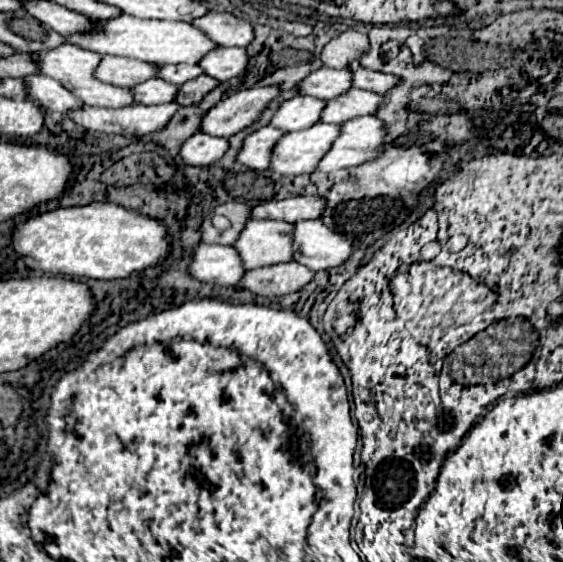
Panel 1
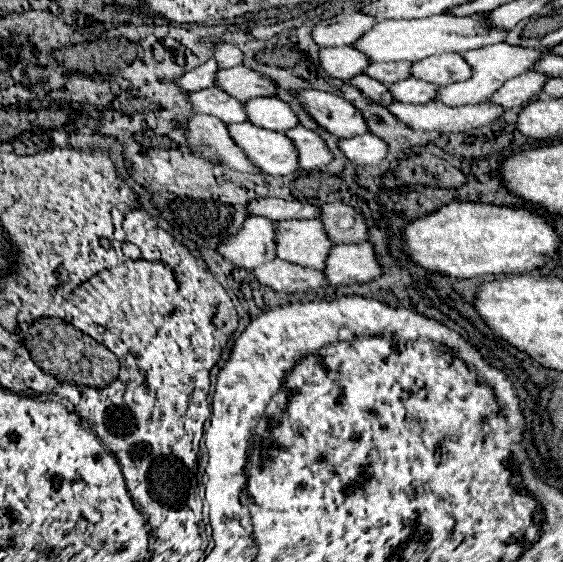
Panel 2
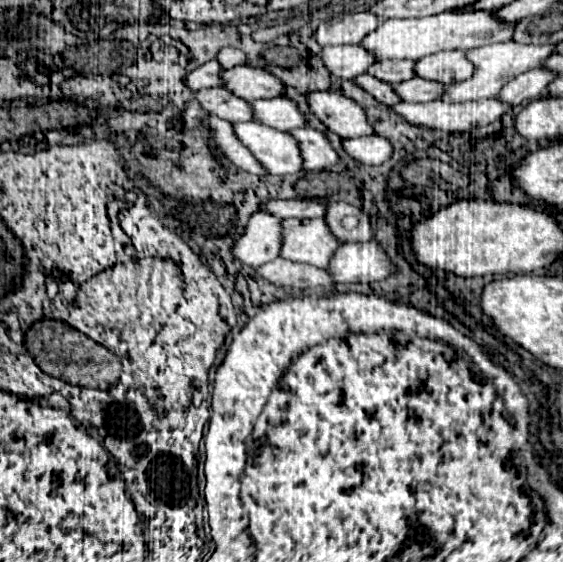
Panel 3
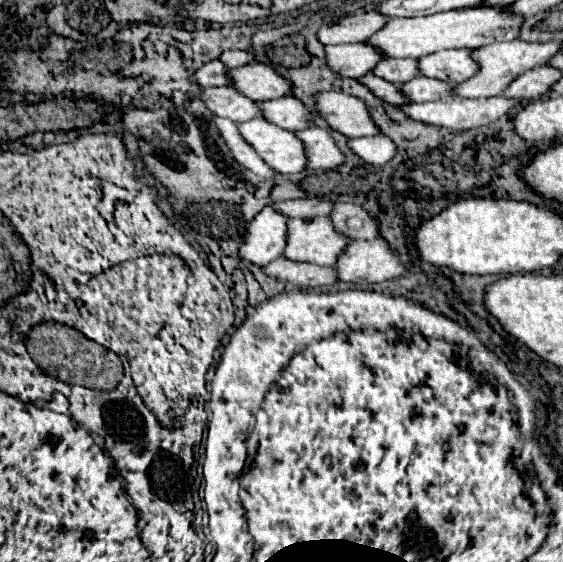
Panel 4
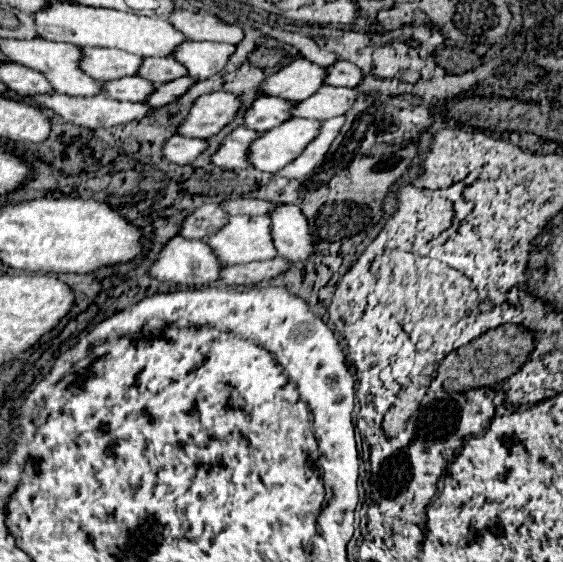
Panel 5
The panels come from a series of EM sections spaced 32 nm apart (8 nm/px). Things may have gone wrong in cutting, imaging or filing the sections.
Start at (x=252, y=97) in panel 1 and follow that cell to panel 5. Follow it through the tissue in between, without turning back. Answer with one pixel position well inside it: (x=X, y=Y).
(x=211, y=112)

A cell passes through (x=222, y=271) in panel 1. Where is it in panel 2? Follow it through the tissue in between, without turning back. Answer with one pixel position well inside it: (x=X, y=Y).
(x=358, y=263)

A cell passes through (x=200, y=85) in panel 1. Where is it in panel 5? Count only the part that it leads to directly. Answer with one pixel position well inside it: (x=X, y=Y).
(x=166, y=93)

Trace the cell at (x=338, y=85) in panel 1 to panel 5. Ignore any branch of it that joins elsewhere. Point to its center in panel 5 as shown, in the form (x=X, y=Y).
(x=298, y=79)

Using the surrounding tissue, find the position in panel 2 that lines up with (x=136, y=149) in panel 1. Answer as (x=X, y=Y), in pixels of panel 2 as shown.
(x=426, y=149)

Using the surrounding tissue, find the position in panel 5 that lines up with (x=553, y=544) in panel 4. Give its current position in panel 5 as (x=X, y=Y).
(x=9, y=544)

